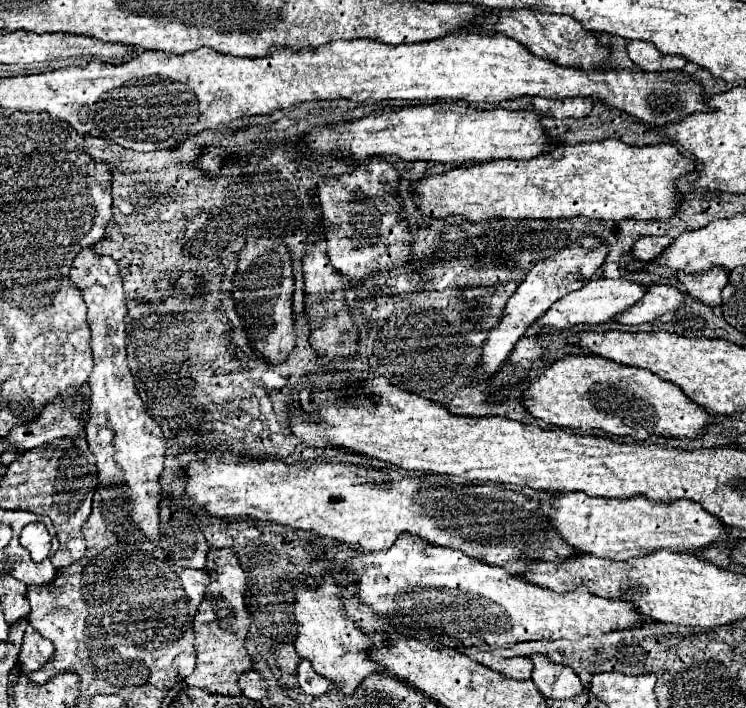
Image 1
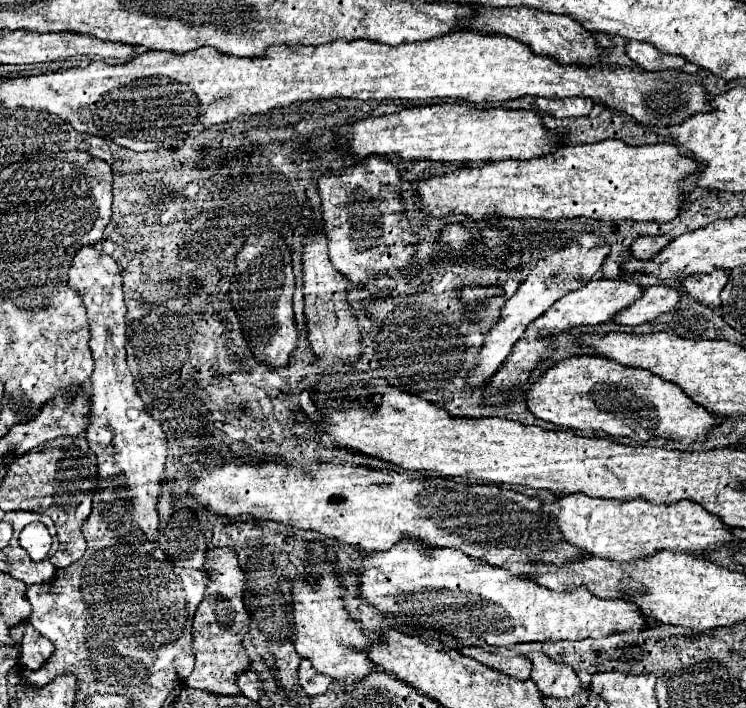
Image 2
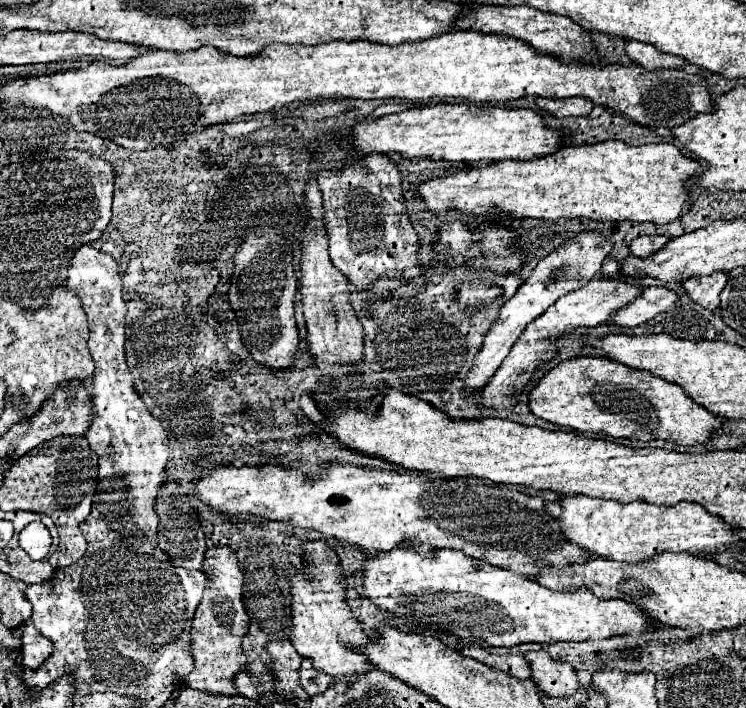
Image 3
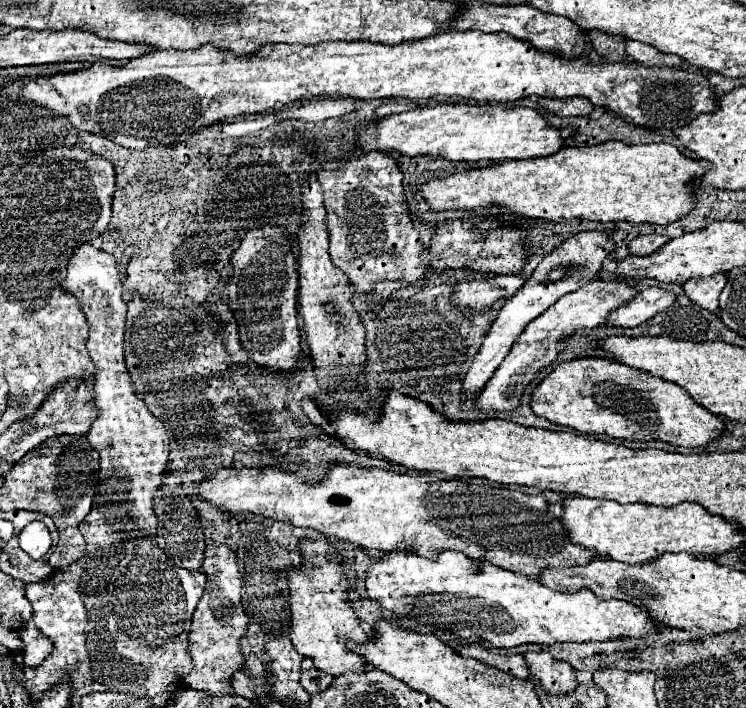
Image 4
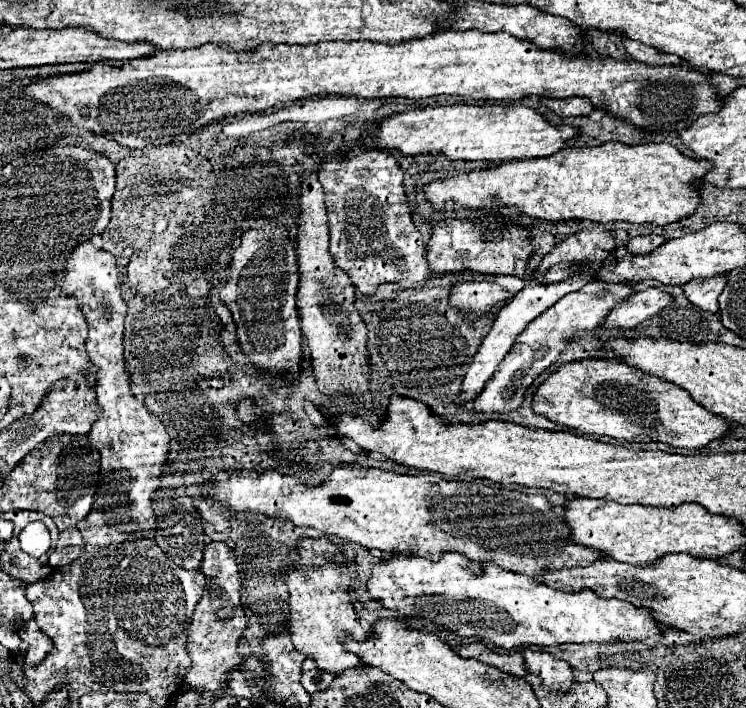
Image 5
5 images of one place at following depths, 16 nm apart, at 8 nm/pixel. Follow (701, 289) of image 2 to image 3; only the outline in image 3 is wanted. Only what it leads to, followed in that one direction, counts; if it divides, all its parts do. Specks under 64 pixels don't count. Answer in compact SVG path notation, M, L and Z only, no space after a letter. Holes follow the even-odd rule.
M716 272L712 276L698 276L698 278L686 280L682 284L686 294L696 304L700 304L702 308L708 308L708 310L716 310L718 308L718 304L720 304L718 296L720 296L724 286L726 286L726 274L722 274L722 272Z

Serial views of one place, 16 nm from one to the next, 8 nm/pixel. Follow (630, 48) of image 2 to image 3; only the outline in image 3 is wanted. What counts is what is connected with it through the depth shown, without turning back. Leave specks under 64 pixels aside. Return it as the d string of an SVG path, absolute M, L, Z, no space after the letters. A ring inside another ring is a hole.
M626 40L626 54L632 62L644 66L644 68L682 68L684 58L674 54L662 54L650 44L640 44Z

